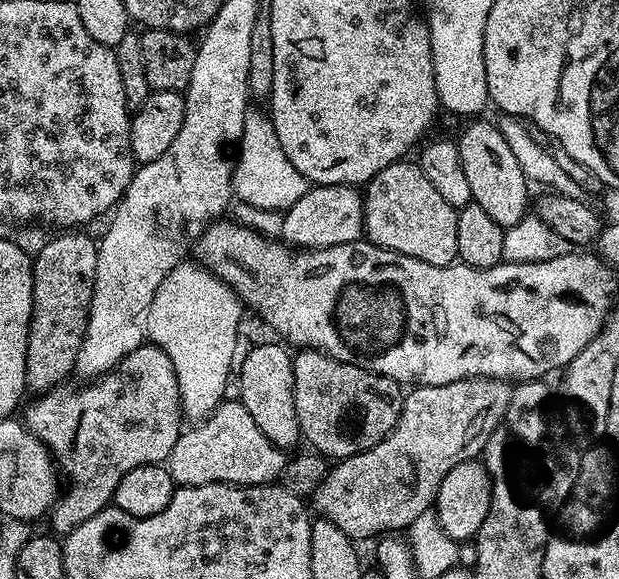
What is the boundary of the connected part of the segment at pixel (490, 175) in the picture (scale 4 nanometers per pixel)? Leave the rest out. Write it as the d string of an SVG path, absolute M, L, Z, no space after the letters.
M481 120L470 121L473 123L462 132L461 138L456 139L459 160L463 160L463 172L467 175L467 185L471 187L475 205L483 208L483 212L487 212L495 224L508 228L526 218L528 210L525 209L531 206L531 183L523 176L523 168L519 168L507 140L503 140L503 132L499 132L492 121L477 121Z

